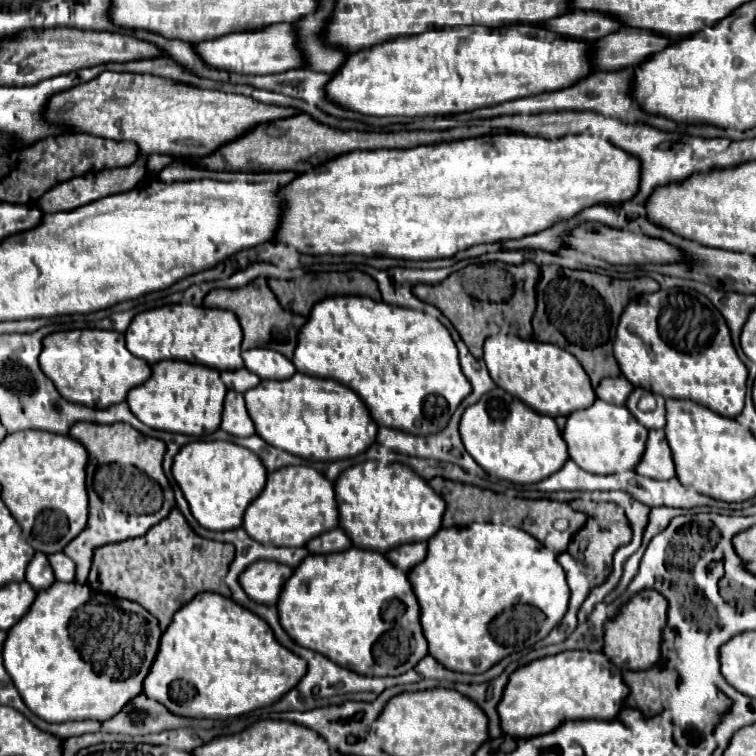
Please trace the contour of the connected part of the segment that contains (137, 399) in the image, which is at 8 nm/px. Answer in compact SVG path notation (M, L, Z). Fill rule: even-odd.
M160 361L152 365L152 377L128 393L126 403L130 411L152 429L202 437L220 427L224 395L226 387L220 381L220 373L212 371L212 367L184 361Z

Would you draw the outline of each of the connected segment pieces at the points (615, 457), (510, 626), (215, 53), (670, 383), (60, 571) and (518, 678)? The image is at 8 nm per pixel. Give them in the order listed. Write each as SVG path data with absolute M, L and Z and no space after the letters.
M600 399L592 407L570 413L564 429L564 441L568 443L570 459L588 473L614 475L622 471L632 471L646 449L648 429L636 423L634 415L626 407L610 405Z
M486 509L483 521L474 522L470 527L442 529L451 527L442 527L441 523L440 531L428 541L430 547L428 547L426 559L422 563L418 563L414 569L408 571L410 585L414 589L414 595L416 595L418 603L420 603L420 625L422 625L424 637L428 641L428 655L432 655L440 665L444 665L446 669L456 671L456 673L484 673L492 665L496 665L500 659L504 659L506 655L510 655L514 651L522 651L528 645L534 645L536 641L544 639L548 635L548 631L552 631L552 627L564 617L564 611L568 609L568 585L566 585L562 567L556 563L556 555L552 551L548 551L544 543L540 545L534 537L520 531L518 521L504 521L502 517L498 517L498 521L495 521L494 516L502 516L502 513L496 515L494 509Z
M278 23L258 31L242 31L242 33L222 35L220 39L196 43L194 53L208 67L228 73L240 73L240 75L268 75L268 73L298 69L302 65L302 55L296 49L294 27L290 23Z
M670 289L670 293L656 291L632 299L626 305L616 329L614 357L620 365L622 375L634 387L642 387L646 391L652 391L654 395L662 395L664 399L690 399L698 405L716 411L718 415L732 419L738 417L744 409L748 371L744 363L738 359L724 317L710 303L710 299L698 291Z
M56 553L56 555L48 555L50 567L54 571L54 579L56 581L74 581L74 563L72 559L68 559L64 553Z
M562 651L552 657L536 659L528 665L518 667L504 687L502 701L498 703L500 727L510 737L530 739L536 735L546 735L556 731L566 721L588 721L588 719L614 719L622 707L628 687L622 683L620 675L614 675L608 669L608 659L602 653L592 651Z

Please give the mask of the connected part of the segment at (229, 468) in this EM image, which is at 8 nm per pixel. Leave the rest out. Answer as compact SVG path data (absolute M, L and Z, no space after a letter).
M192 441L184 445L174 457L172 475L194 519L210 531L240 527L244 509L266 485L266 469L260 459L252 451L230 441Z

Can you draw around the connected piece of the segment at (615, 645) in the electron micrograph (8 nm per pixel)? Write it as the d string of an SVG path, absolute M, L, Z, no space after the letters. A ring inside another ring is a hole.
M652 589L636 593L626 605L620 607L614 619L608 619L604 625L604 647L602 653L620 669L642 671L650 669L660 657L660 631L666 623L668 601Z

